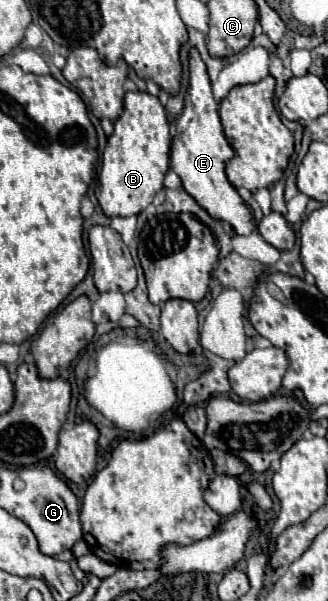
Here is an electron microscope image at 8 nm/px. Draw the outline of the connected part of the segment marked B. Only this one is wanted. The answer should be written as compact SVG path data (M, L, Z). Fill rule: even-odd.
M127 92L125 110L115 120L115 130L103 152L103 164L95 190L103 214L109 218L135 216L147 208L153 196L163 188L163 178L169 170L169 152L169 122L159 98L153 98L147 92Z

